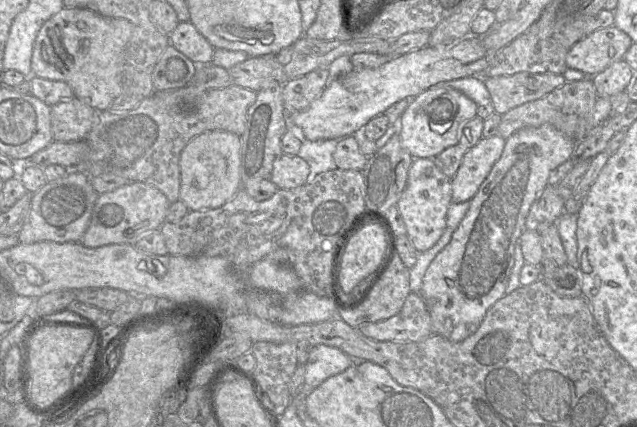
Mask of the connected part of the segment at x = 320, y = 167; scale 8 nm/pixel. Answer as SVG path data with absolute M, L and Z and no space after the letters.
M304 139L297 155L309 164L311 176L317 175L337 168L333 157L336 145L337 140L309 141Z

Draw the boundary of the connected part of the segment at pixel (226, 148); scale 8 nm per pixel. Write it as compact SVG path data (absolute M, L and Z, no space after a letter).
M206 131L193 138L180 155L180 200L190 211L216 209L234 198L242 188L241 137L228 131Z

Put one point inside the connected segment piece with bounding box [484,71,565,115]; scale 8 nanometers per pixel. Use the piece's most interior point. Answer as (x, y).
(507, 91)

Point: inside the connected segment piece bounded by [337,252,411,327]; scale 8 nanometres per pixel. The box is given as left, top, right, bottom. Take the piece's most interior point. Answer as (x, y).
(387, 297)

